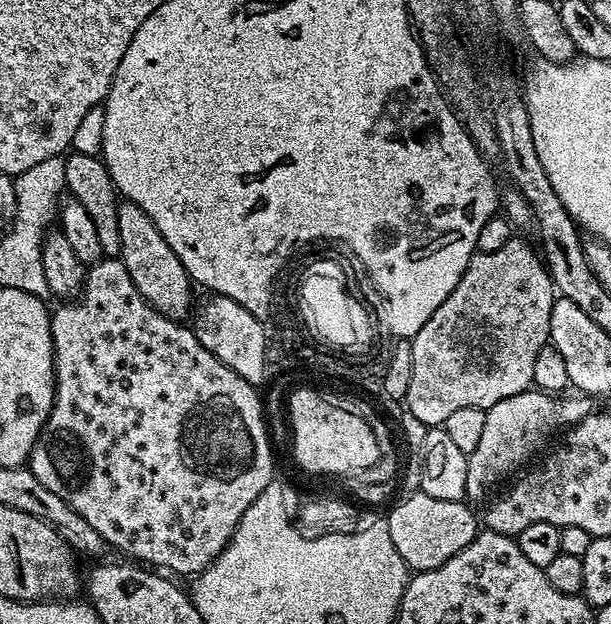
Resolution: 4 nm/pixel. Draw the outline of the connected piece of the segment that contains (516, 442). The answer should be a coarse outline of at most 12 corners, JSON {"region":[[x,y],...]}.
{"region":[[531,387],[486,410],[467,502],[592,412],[589,396]]}

